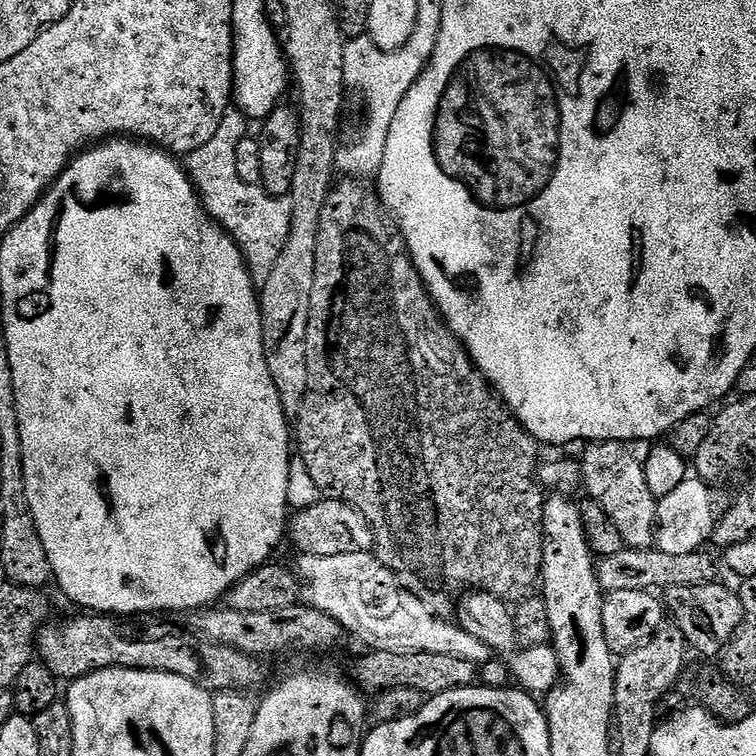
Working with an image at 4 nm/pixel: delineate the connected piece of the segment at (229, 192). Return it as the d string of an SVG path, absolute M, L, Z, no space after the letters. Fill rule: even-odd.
M208 144L187 153L184 160L193 185L202 195L202 206L207 215L232 236L244 254L245 264L253 275L253 281L263 284L272 273L273 264L289 238L293 222L293 200L286 194L270 193L276 195L272 196L264 192L266 190L263 187L242 181L236 162L235 147L232 149L232 180L212 180L216 172L212 172L212 156L208 156Z

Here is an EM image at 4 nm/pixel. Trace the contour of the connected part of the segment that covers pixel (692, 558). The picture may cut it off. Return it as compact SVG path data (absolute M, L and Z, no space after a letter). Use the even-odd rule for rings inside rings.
M622 548L622 551L610 554L600 559L595 563L596 577L599 580L601 589L605 593L617 592L618 590L634 590L638 591L653 591L660 588L660 590L667 590L674 586L696 586L702 584L713 583L716 579L716 564L711 556L706 554L707 551L691 552L684 555L670 555L657 548L647 549L629 549Z

